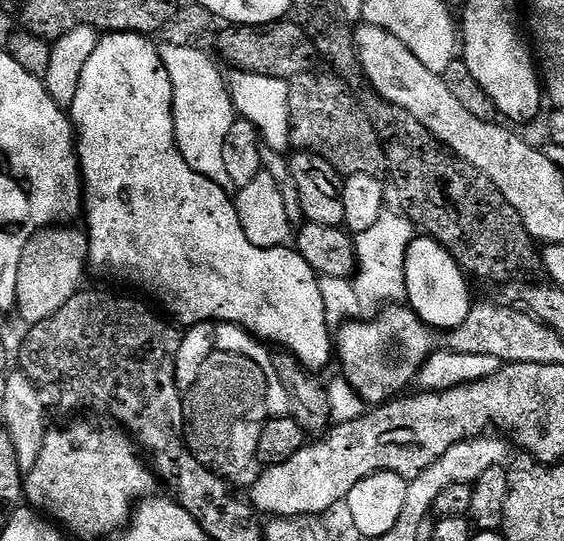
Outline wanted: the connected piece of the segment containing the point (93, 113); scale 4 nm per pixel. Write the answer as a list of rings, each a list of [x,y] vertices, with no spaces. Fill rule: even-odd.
[[[108,33],[100,36],[97,47],[93,51],[93,55],[89,55],[89,63],[85,63],[85,71],[81,71],[81,83],[77,87],[77,99],[73,99],[73,103],[69,106],[69,116],[71,124],[73,126],[73,132],[77,138],[77,152],[79,154],[79,167],[81,170],[81,176],[83,178],[83,204],[85,206],[85,218],[87,217],[87,225],[85,224],[85,232],[87,235],[87,242],[89,243],[89,251],[87,252],[87,259],[92,270],[96,269],[99,273],[112,273],[115,277],[120,277],[123,281],[128,281],[131,285],[136,285],[139,289],[144,289],[148,293],[148,298],[156,297],[165,308],[166,312],[170,314],[172,318],[180,326],[192,327],[198,325],[200,322],[208,323],[226,323],[228,325],[240,325],[242,329],[246,329],[248,333],[262,339],[264,342],[270,343],[275,347],[282,347],[286,352],[293,354],[299,362],[302,363],[303,368],[308,371],[320,371],[326,367],[330,361],[333,361],[333,329],[327,319],[327,312],[325,311],[325,299],[321,295],[321,287],[319,286],[319,277],[313,271],[313,267],[309,267],[309,263],[305,263],[305,259],[294,248],[280,247],[278,249],[262,249],[257,247],[253,243],[249,243],[249,239],[245,235],[245,231],[241,227],[241,219],[237,215],[237,207],[233,200],[232,194],[227,194],[221,186],[218,185],[218,180],[212,179],[208,174],[198,173],[194,167],[192,167],[187,160],[181,155],[179,150],[179,144],[175,141],[175,116],[173,115],[173,83],[169,79],[169,71],[165,67],[163,62],[162,52],[157,48],[150,36],[142,33]]]

